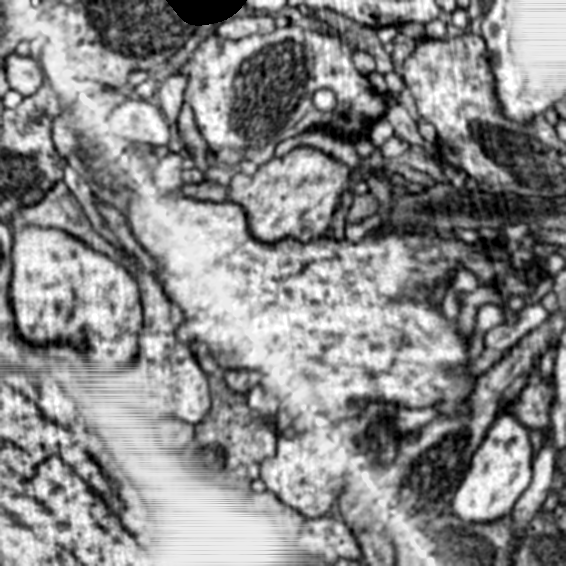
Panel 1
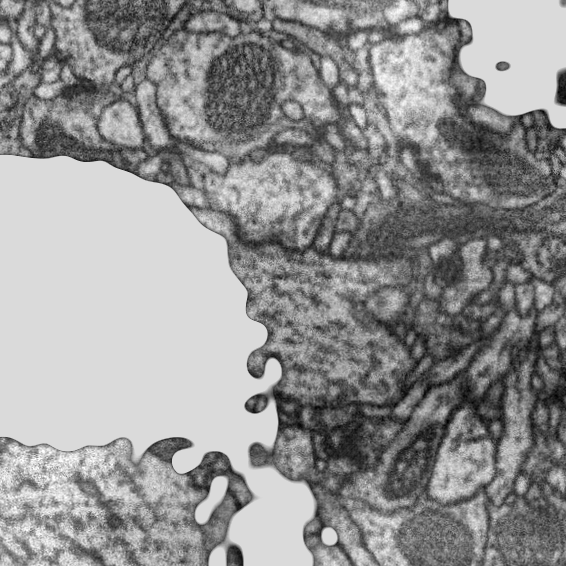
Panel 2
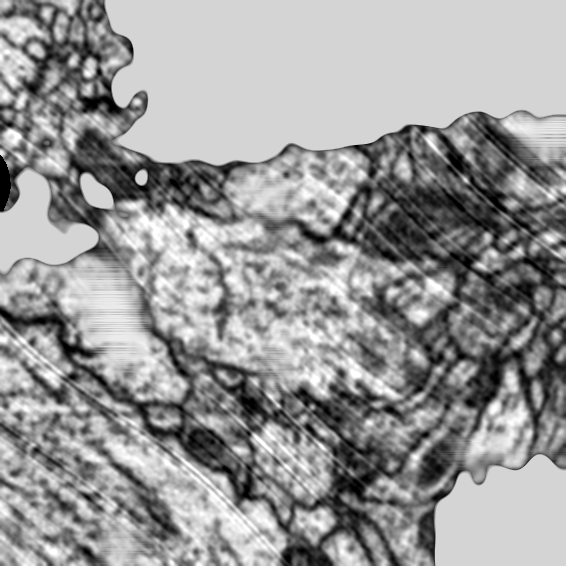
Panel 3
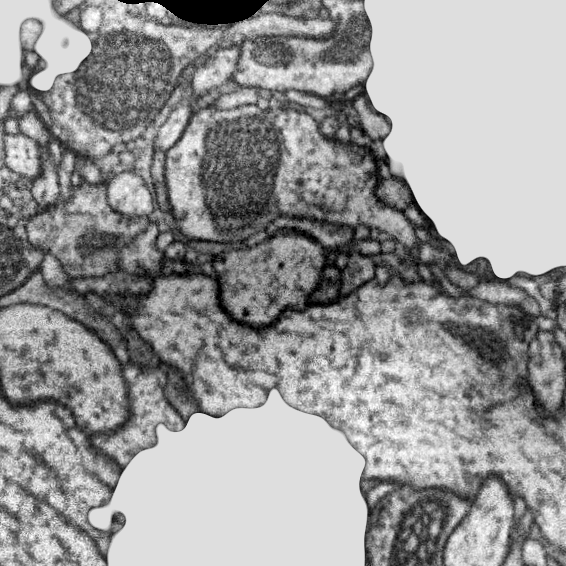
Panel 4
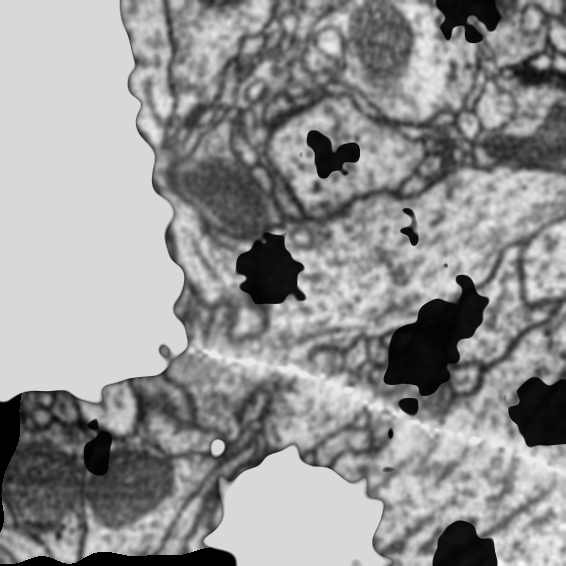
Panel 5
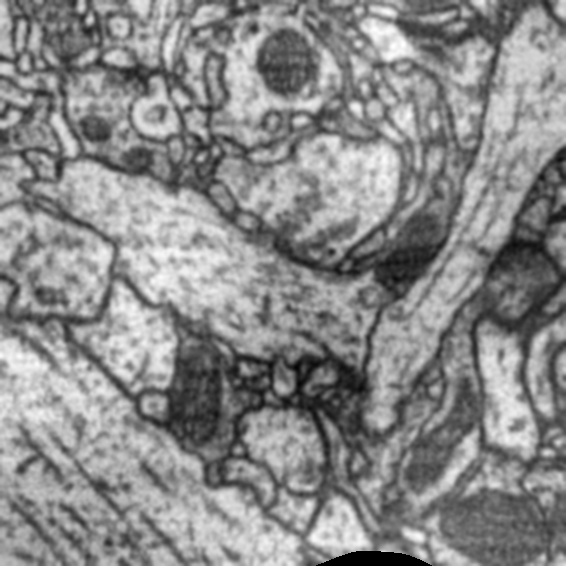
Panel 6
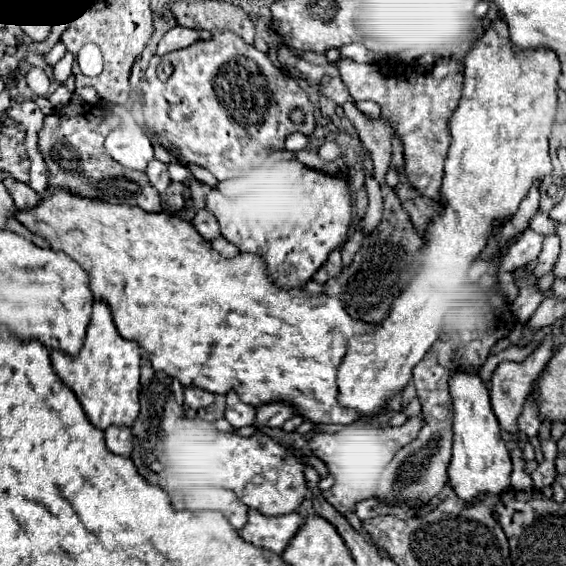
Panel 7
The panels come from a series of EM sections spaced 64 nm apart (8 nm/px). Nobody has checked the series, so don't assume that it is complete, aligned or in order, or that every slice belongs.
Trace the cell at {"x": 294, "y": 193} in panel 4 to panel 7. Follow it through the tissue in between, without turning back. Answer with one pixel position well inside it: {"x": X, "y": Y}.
{"x": 227, "y": 96}

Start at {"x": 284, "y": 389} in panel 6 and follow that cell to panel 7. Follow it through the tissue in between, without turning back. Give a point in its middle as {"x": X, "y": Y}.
{"x": 239, "y": 415}

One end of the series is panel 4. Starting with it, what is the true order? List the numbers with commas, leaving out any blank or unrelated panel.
4, 1, 2, 3, 5, 7, 6

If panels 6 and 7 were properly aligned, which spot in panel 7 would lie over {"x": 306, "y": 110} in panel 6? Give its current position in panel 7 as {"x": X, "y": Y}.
{"x": 272, "y": 137}

